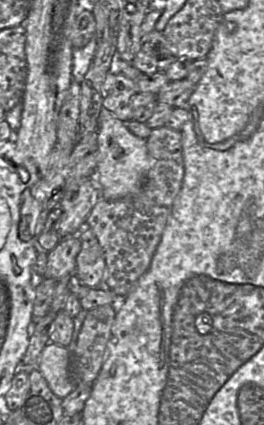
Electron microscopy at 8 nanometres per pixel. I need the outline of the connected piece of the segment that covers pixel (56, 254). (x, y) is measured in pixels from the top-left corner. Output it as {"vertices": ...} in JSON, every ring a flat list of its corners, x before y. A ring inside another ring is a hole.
{"vertices":[[78,235,60,239,53,250,48,253,48,262,43,279,57,281,72,275,76,271,76,258,81,249]]}

